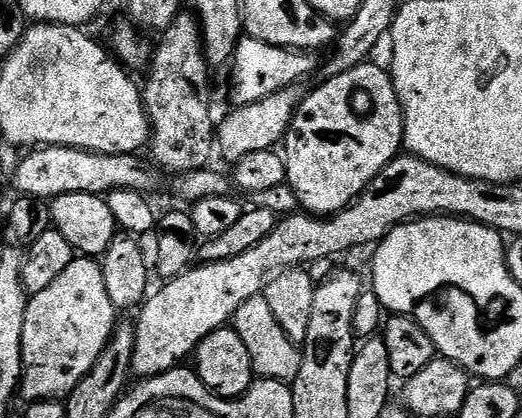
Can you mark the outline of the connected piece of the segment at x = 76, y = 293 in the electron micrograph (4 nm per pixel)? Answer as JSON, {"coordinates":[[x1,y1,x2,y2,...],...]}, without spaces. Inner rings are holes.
{"coordinates":[[76,258,73,262,69,262,69,266,65,266,65,271,46,290,36,292,28,299,27,309,25,310,25,330,21,333,21,350,23,351,22,395,27,395,28,401,31,402,36,400,59,400,70,396,71,391,81,382,81,378,85,378,85,374,89,374,89,370,93,370,101,350,105,350,105,346,110,342,111,336,115,333,115,325,117,323,117,317,115,316,117,316,117,310,105,290,102,263,95,258]]}

